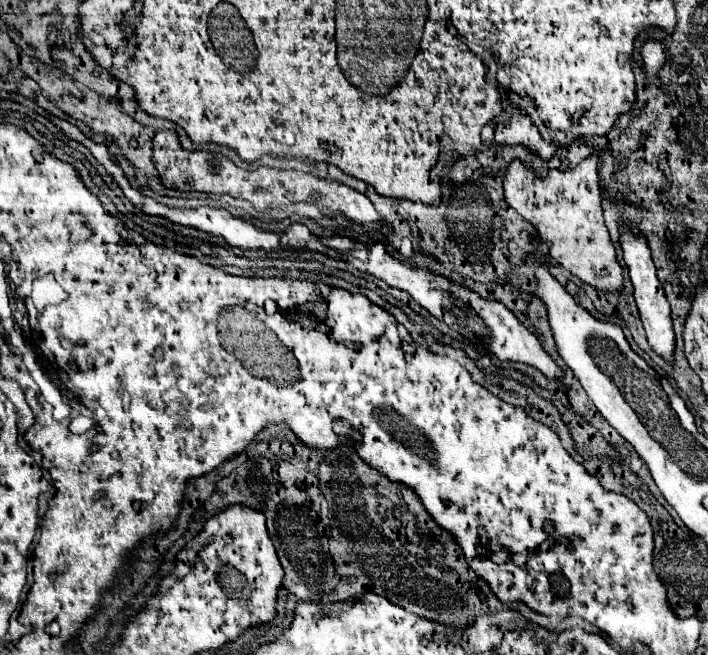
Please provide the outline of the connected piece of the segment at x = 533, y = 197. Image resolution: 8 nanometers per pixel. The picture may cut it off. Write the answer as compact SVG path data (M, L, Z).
M587 156L571 170L549 170L545 178L539 178L535 170L521 160L511 160L503 188L505 200L511 208L539 230L541 240L549 246L551 258L585 284L599 290L621 290L621 266L615 258L615 248L603 222L597 156Z

